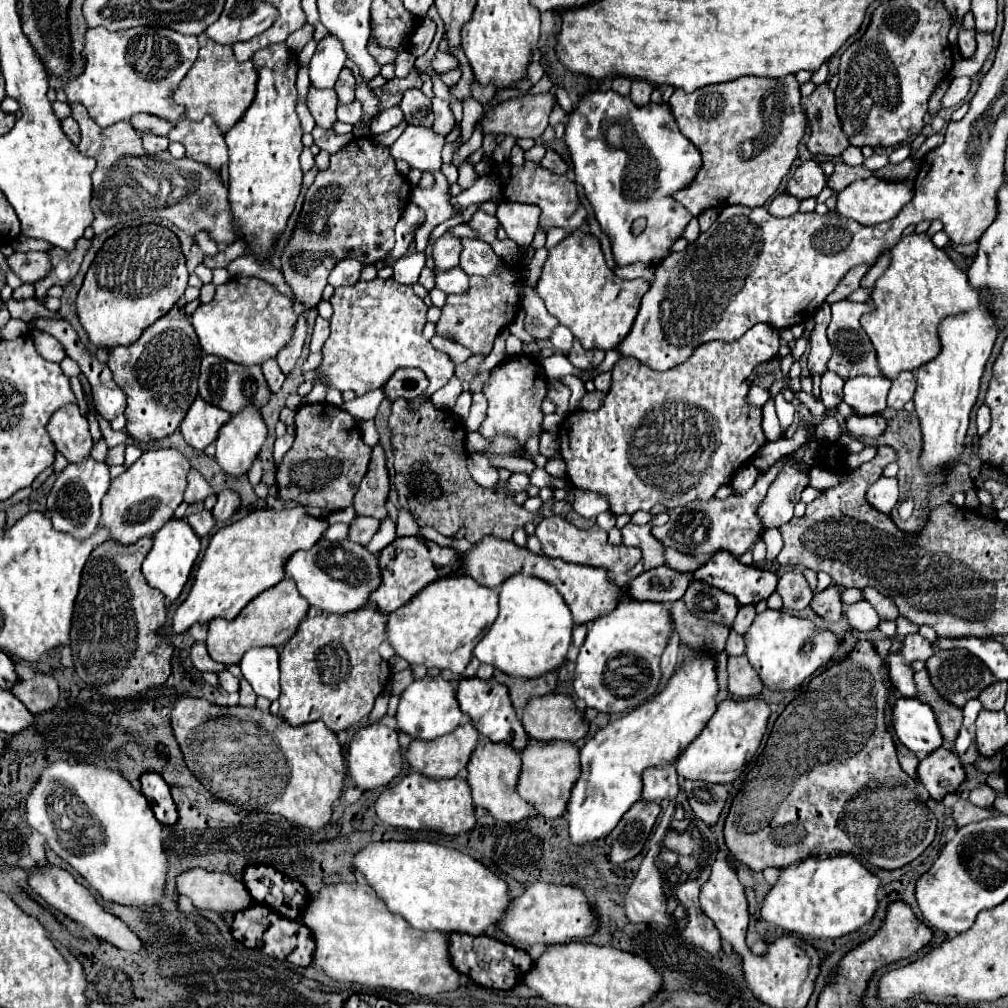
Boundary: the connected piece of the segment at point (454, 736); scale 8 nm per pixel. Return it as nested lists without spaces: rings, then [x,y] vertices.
[[[471,722],[437,740],[413,740],[405,750],[411,768],[429,778],[453,778],[469,762],[479,742],[479,732]]]

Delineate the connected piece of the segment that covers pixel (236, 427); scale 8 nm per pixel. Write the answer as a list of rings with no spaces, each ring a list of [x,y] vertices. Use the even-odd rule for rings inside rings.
[[[245,406],[241,414],[233,414],[217,436],[217,462],[225,474],[237,478],[245,474],[251,462],[257,458],[267,438],[267,426],[261,412],[253,406]]]

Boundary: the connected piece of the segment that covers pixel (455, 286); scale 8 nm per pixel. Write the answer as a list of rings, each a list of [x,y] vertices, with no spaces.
[[[455,266],[453,270],[433,270],[435,272],[435,286],[445,294],[461,294],[469,288],[467,274]]]

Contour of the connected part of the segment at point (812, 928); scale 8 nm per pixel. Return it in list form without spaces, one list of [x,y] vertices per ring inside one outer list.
[[[839,854],[833,858],[805,858],[797,866],[783,868],[775,886],[767,892],[761,906],[761,920],[783,928],[785,932],[803,936],[803,938],[841,938],[855,930],[859,930],[865,922],[869,922],[877,910],[877,894],[879,878],[875,878],[861,862],[857,862],[849,854]]]

